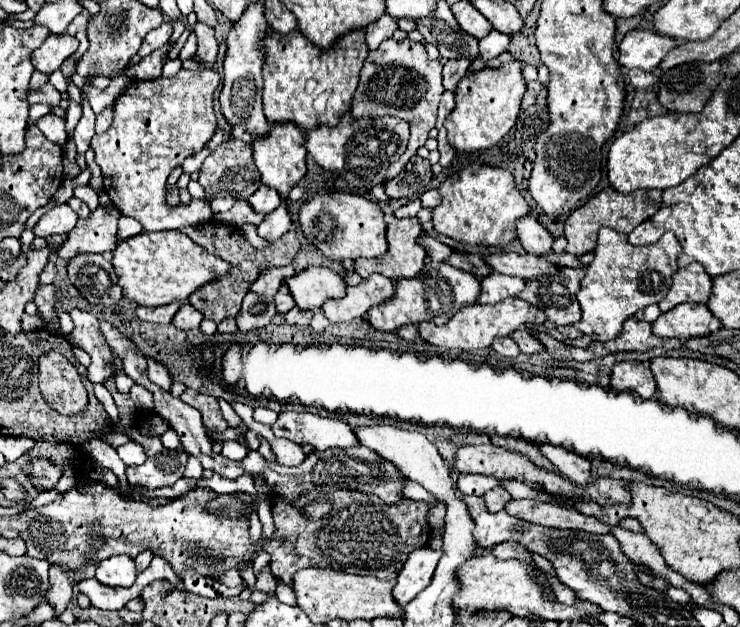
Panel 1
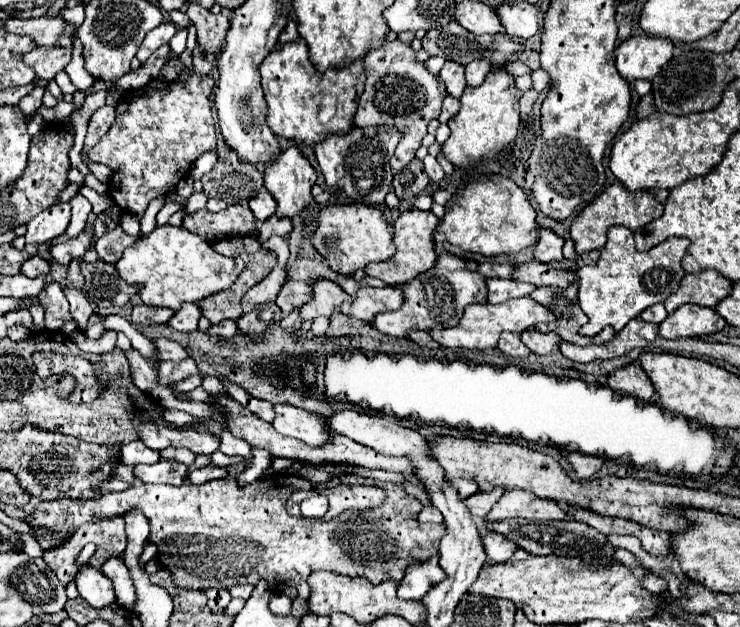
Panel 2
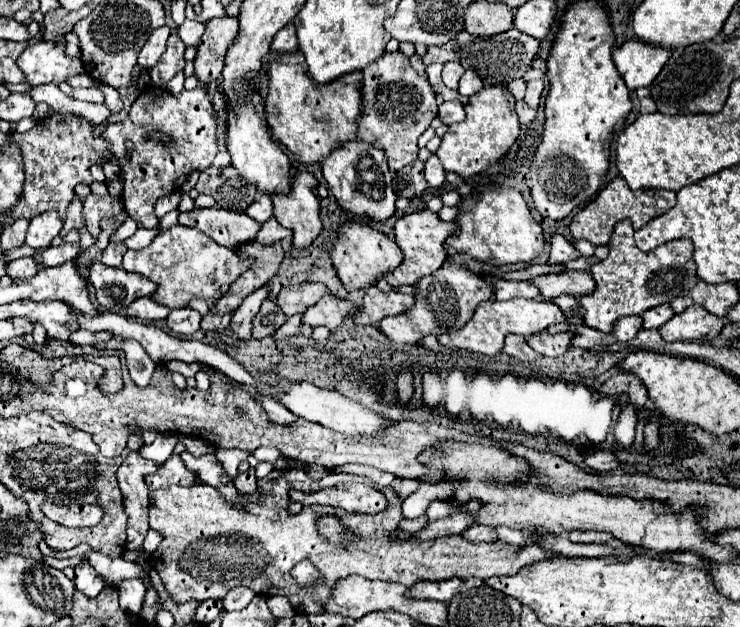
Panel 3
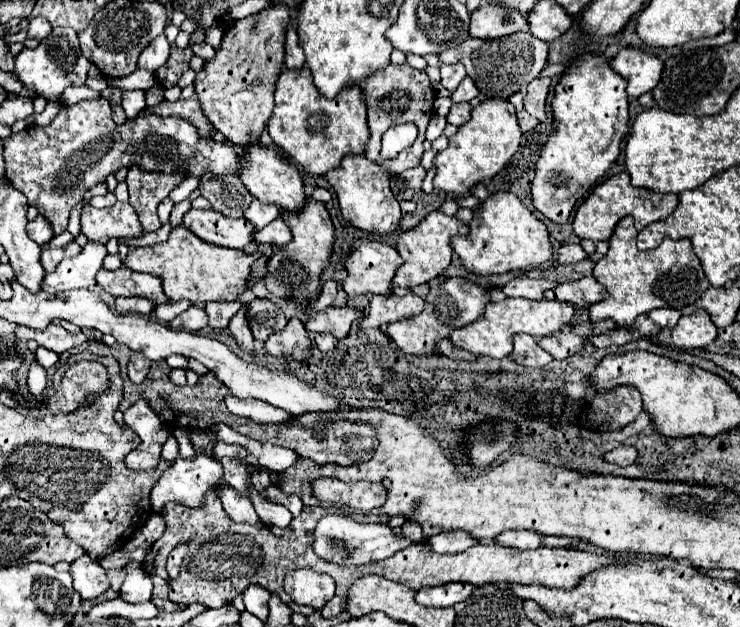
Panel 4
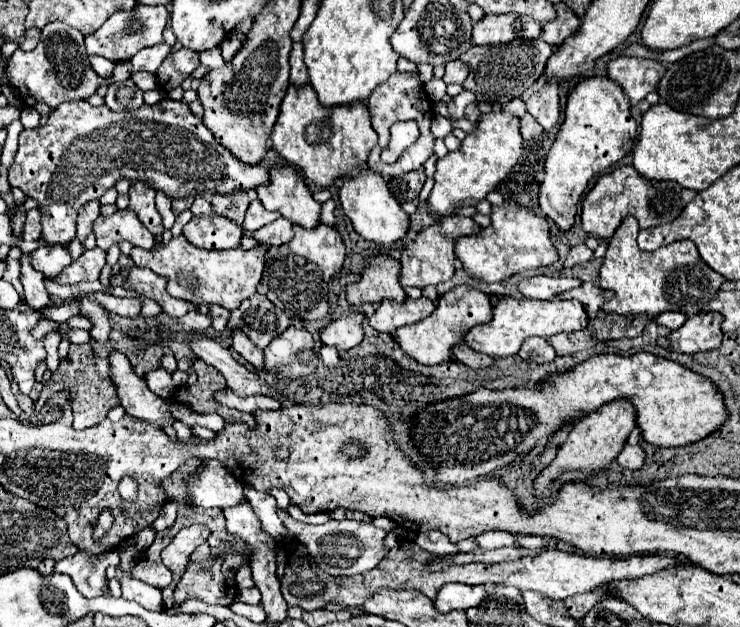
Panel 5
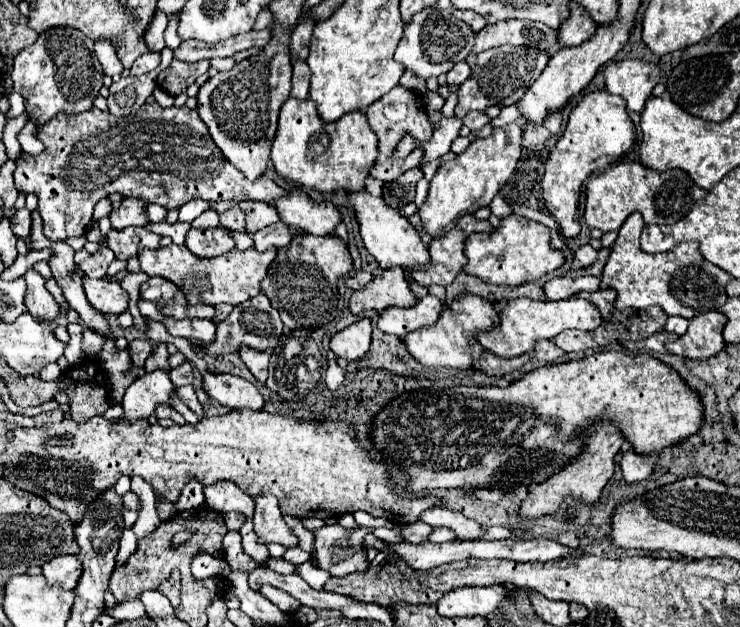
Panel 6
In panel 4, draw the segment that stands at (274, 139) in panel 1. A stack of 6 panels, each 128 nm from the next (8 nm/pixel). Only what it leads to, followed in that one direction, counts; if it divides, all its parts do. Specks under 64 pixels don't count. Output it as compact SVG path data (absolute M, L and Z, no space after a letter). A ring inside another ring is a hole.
M312 198L306 200L306 206L298 214L282 214L286 224L292 230L292 242L278 248L270 260L268 260L268 274L264 276L264 284L268 292L272 292L278 298L286 298L294 302L300 308L310 306L320 296L320 276L330 264L330 256L334 252L334 226L330 220L330 214L326 212L322 202L316 202Z

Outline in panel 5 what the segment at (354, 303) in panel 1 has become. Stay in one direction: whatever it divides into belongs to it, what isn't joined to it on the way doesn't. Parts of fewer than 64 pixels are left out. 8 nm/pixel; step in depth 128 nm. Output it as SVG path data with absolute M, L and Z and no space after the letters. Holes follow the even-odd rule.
M418 298L418 300L406 300L406 302L390 302L384 300L380 306L376 306L374 316L370 318L370 324L378 332L388 332L394 334L398 328L414 324L424 320L434 312L434 302L428 298Z

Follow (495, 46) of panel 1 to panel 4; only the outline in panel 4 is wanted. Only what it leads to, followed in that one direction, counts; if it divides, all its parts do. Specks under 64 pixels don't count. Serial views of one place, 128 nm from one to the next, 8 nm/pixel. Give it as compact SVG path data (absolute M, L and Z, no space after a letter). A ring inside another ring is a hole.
M468 76L460 82L460 86L452 92L452 96L450 96L450 100L452 100L452 104L456 104L456 102L468 102L468 100L472 100L472 98L476 98L478 96L478 92L476 92L476 86L472 84L472 80L468 80Z

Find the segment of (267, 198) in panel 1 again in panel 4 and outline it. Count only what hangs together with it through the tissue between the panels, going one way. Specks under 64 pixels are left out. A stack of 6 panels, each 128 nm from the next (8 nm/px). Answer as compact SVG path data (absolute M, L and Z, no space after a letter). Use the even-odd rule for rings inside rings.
M254 200L254 202L246 208L246 212L244 212L244 218L250 220L256 230L264 228L266 224L270 224L270 222L272 222L274 218L278 218L278 216L280 216L280 208L278 208L278 206L274 206L274 204L262 204L262 202L258 202L258 200Z

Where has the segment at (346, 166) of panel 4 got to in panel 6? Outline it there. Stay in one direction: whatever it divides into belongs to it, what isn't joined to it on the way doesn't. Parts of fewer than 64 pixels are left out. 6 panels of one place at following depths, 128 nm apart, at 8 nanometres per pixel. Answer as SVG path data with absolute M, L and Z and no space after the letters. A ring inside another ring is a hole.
M366 190L350 194L350 202L354 204L356 218L360 222L362 242L364 242L366 250L376 258L376 262L380 264L382 270L400 266L400 268L412 272L412 270L422 270L422 268L428 268L430 266L432 260L430 260L428 248L424 246L422 238L412 228L412 224L404 216L398 214L398 210L388 208L382 198L370 196Z

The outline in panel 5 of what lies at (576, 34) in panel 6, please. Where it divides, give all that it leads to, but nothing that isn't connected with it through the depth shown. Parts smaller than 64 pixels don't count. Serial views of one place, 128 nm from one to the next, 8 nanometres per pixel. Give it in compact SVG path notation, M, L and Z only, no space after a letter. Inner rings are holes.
M556 4L554 8L558 12L558 18L544 26L542 40L552 44L552 46L560 46L566 38L574 36L580 30L582 22L580 22L580 18L566 4Z

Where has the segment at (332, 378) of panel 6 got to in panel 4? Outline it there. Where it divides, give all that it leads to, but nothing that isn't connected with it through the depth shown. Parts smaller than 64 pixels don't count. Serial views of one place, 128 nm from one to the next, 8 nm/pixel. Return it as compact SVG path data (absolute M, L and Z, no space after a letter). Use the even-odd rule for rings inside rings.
M316 334L314 336L314 344L322 350L322 352L332 352L334 348L336 348L336 338L332 338L332 336L320 336L320 334Z

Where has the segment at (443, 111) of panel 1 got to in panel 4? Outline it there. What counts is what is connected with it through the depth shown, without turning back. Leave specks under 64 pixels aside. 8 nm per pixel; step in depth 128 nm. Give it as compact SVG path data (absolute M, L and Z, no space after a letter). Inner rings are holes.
M462 102L462 104L454 104L446 116L446 120L454 126L462 126L470 120L470 112L472 112L472 106L468 102Z

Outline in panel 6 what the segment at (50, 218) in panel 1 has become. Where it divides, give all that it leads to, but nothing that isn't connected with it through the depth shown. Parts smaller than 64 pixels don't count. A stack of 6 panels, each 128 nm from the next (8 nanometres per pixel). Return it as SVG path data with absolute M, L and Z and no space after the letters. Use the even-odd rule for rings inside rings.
M28 208L16 210L16 214L12 216L12 232L20 238L28 238L30 236L30 224L32 224L30 210Z

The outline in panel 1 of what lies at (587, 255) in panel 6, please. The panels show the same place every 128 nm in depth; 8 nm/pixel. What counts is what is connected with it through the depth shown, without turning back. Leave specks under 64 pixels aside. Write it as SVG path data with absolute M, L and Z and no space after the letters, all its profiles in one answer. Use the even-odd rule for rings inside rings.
M534 216L520 218L516 222L516 230L518 230L518 238L528 254L536 254L536 256L552 254L554 236Z

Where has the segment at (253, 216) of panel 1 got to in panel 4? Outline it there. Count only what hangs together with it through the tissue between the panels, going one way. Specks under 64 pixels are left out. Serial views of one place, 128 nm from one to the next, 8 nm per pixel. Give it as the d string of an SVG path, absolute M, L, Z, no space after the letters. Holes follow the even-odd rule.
M190 210L184 216L184 226L196 234L200 240L206 240L214 246L224 248L244 248L252 242L254 228L246 218L228 218L220 212L210 210Z

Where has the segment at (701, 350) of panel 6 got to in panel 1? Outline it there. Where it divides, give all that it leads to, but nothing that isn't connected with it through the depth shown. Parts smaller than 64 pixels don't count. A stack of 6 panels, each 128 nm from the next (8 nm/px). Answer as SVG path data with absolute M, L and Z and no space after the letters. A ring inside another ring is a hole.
M682 304L664 314L652 324L652 332L662 338L698 338L708 336L720 328L720 320L708 310L706 304Z

